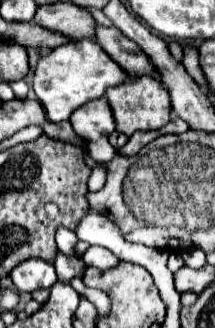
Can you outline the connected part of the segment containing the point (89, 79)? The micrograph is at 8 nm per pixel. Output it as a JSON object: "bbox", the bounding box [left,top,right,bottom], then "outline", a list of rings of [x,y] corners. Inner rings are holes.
{"bbox":[33,38,127,122],"outline":[[[83,38],[51,50],[47,56],[43,56],[37,62],[33,90],[41,106],[45,106],[47,120],[63,122],[63,120],[69,120],[75,108],[83,106],[93,98],[101,98],[107,88],[123,84],[125,80],[127,80],[125,70],[119,64],[115,64],[97,42]]]}

